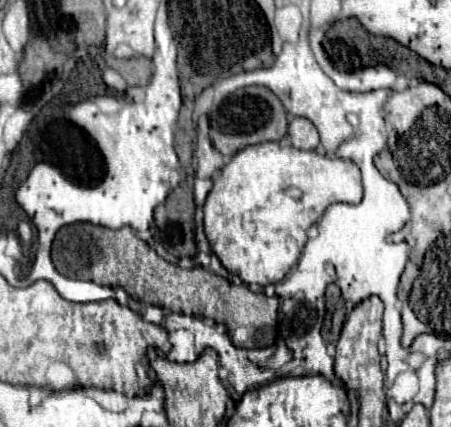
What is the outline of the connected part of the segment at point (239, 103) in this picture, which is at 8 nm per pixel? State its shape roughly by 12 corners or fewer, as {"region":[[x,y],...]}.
{"region":[[251,85],[211,115],[211,141],[231,157],[281,141],[287,111]]}

